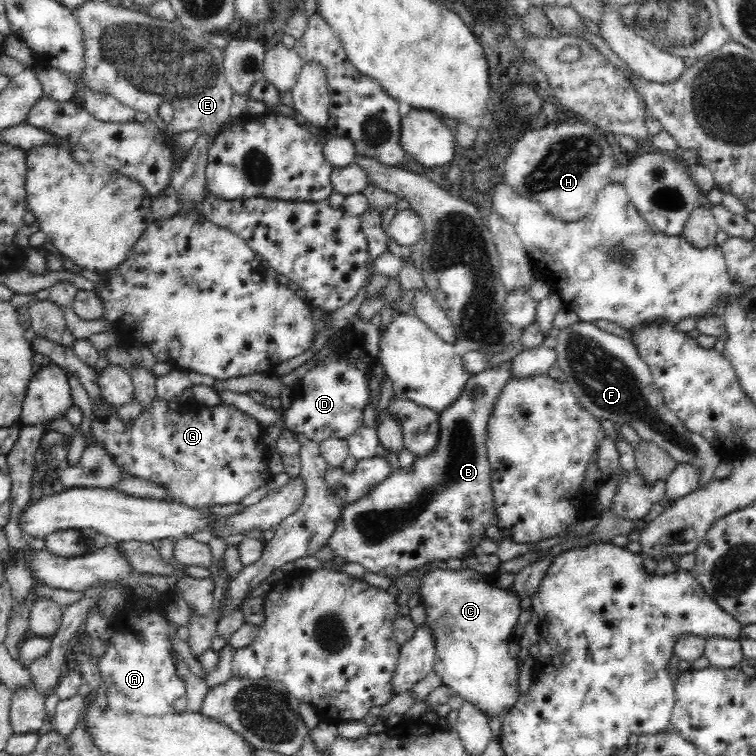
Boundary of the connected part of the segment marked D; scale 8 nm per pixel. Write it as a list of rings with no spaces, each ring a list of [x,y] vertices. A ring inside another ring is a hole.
[[[360,310],[354,313],[345,326],[336,328],[327,339],[326,346],[332,347],[332,352],[324,359],[316,360],[297,386],[292,387],[291,403],[284,410],[276,409],[271,413],[262,403],[256,403],[249,395],[230,392],[230,390],[220,391],[220,398],[222,398],[225,405],[234,406],[238,410],[249,414],[260,422],[263,427],[281,422],[282,428],[296,432],[298,435],[304,435],[317,443],[330,437],[346,440],[362,426],[362,414],[364,414],[365,406],[371,402],[371,389],[369,388],[369,378],[367,376],[370,374],[372,367],[376,366],[378,362],[378,332],[379,328],[370,321],[365,320],[361,316]]]

